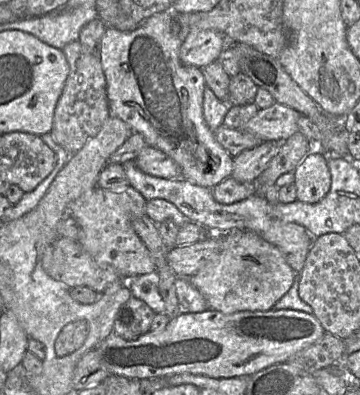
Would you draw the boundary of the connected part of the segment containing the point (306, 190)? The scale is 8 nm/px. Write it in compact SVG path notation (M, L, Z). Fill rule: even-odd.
M318 148L305 156L294 170L296 197L299 201L314 204L321 201L331 187L328 156Z

